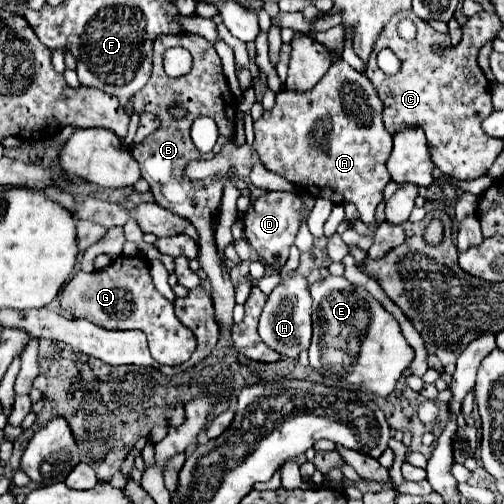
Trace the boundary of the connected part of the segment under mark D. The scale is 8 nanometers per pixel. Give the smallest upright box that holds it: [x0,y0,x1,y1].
[243,192,303,266]

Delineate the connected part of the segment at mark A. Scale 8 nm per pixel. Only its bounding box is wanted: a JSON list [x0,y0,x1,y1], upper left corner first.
[253,60,393,224]

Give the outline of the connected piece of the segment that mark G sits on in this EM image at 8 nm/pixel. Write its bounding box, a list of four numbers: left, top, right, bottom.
[59,256,197,364]

